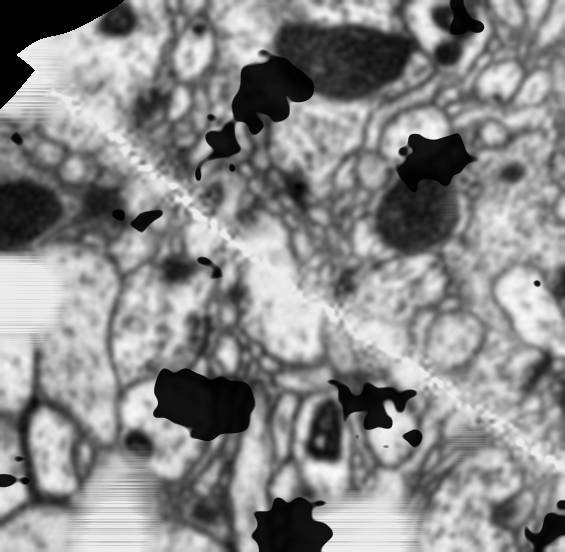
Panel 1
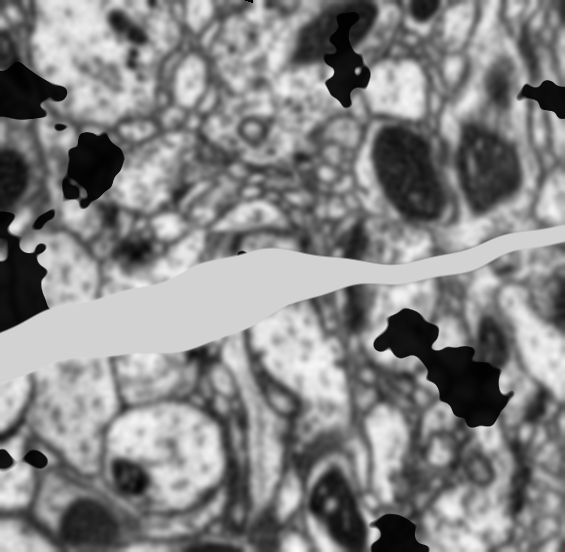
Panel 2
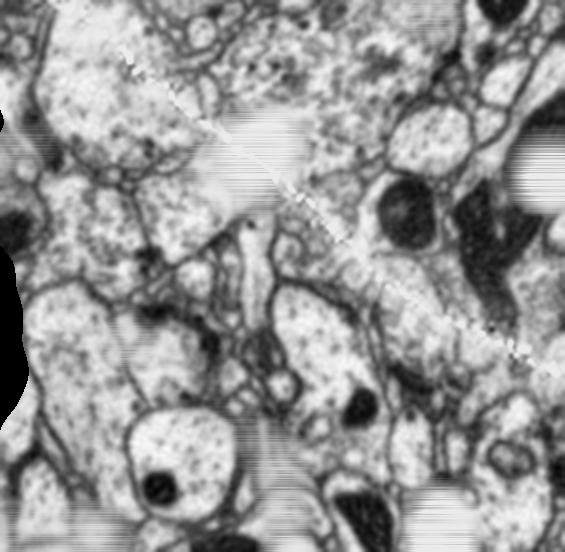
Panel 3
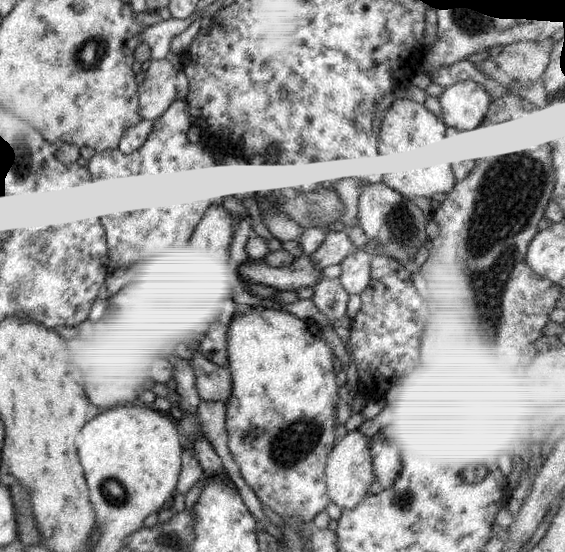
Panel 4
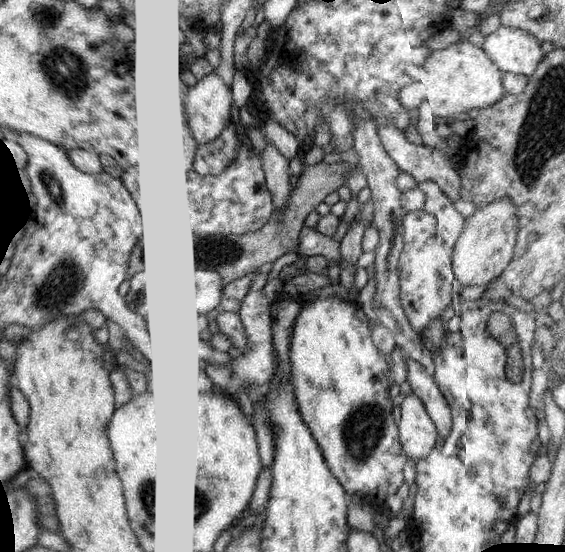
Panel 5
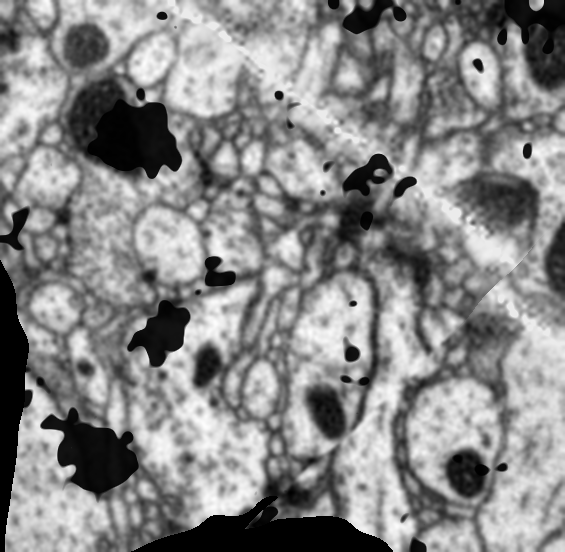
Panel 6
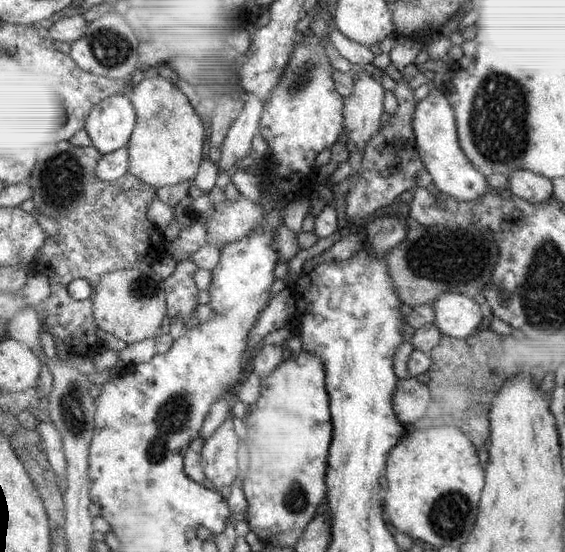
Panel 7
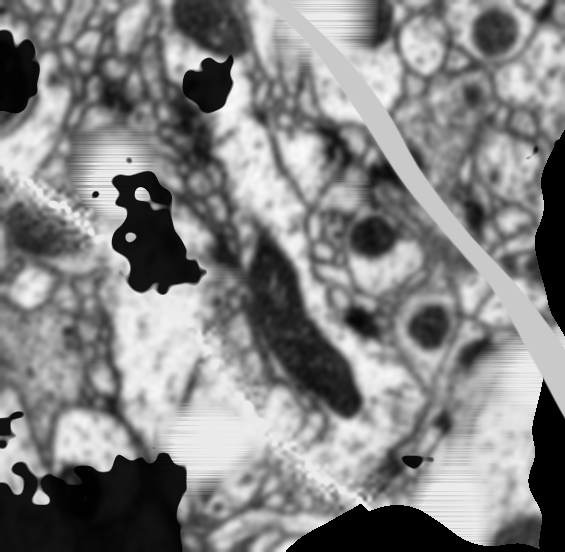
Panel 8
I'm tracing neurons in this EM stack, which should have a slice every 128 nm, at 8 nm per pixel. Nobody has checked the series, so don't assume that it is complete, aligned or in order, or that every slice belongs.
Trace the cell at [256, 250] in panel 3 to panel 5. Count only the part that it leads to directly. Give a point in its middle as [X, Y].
[277, 170]

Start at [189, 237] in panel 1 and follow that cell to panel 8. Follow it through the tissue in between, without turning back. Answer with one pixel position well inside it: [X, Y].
[31, 287]

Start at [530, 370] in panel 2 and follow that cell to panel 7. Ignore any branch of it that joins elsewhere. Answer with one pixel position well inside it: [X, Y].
[12, 365]

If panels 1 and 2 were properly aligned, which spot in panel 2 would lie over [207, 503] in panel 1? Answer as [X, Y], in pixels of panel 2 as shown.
[223, 549]

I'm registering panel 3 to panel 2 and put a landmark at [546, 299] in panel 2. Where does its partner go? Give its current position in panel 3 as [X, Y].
[556, 305]

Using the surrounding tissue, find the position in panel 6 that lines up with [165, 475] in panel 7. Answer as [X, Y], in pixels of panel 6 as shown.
[206, 411]

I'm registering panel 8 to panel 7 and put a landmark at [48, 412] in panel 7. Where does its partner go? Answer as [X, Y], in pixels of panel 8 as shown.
[462, 354]

